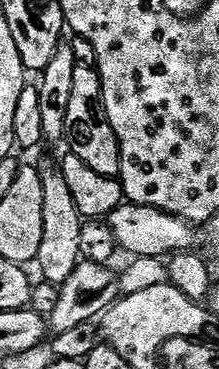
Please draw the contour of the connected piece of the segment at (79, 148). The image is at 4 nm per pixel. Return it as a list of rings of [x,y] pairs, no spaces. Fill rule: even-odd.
[[[76,66],[74,68],[74,88],[70,91],[70,108],[66,112],[66,142],[69,142],[70,153],[78,156],[82,164],[94,168],[101,176],[120,177],[120,145],[118,136],[114,136],[114,128],[110,128],[110,120],[106,116],[106,108],[102,100],[102,84],[100,73],[95,66]]]

